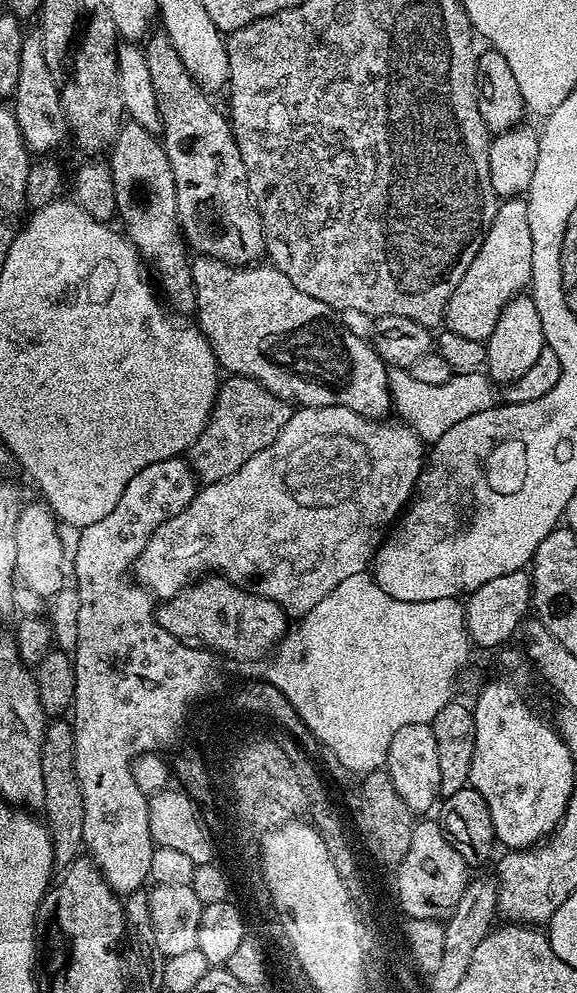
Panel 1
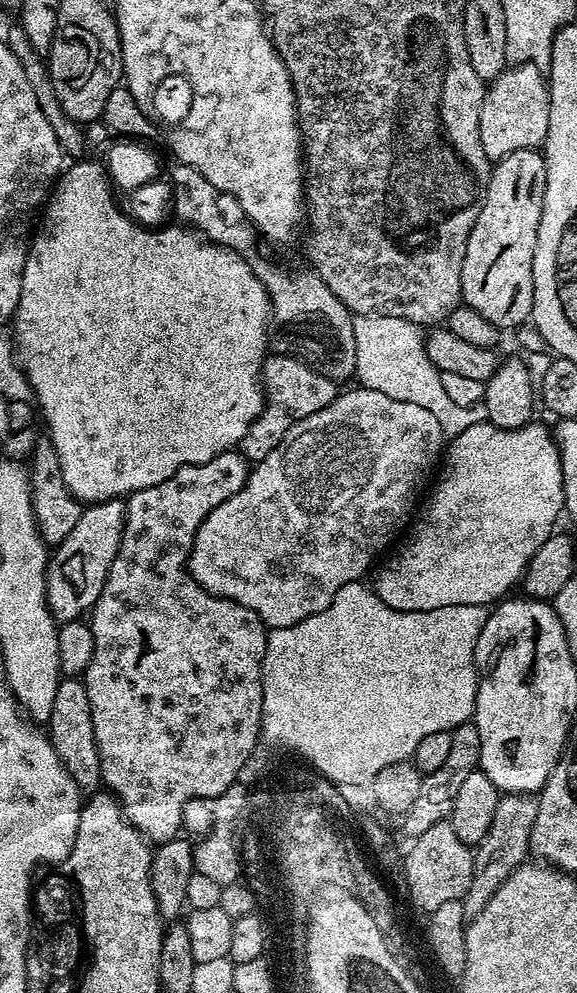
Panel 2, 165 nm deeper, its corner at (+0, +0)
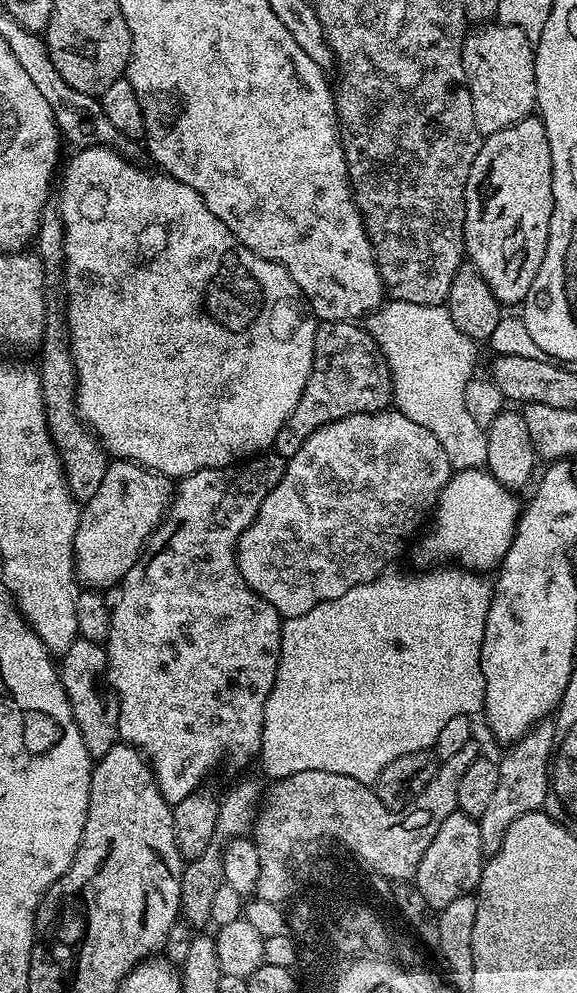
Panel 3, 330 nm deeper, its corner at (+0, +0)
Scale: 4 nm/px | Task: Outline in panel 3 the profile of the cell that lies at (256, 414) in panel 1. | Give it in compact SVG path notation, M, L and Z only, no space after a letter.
M321 320L314 338L314 362L306 390L294 406L294 414L278 430L277 456L298 454L302 442L322 426L359 412L383 412L393 403L392 375L386 358L364 326L350 320Z

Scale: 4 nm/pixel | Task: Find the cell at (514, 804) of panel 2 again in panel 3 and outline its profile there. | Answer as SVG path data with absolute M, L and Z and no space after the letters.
M541 722L507 749L508 756L499 757L498 787L486 806L486 814L478 817L485 853L491 854L499 850L502 838L506 838L506 830L510 830L510 826L514 826L522 814L538 812L545 807L548 798L548 770L555 742L555 723Z

